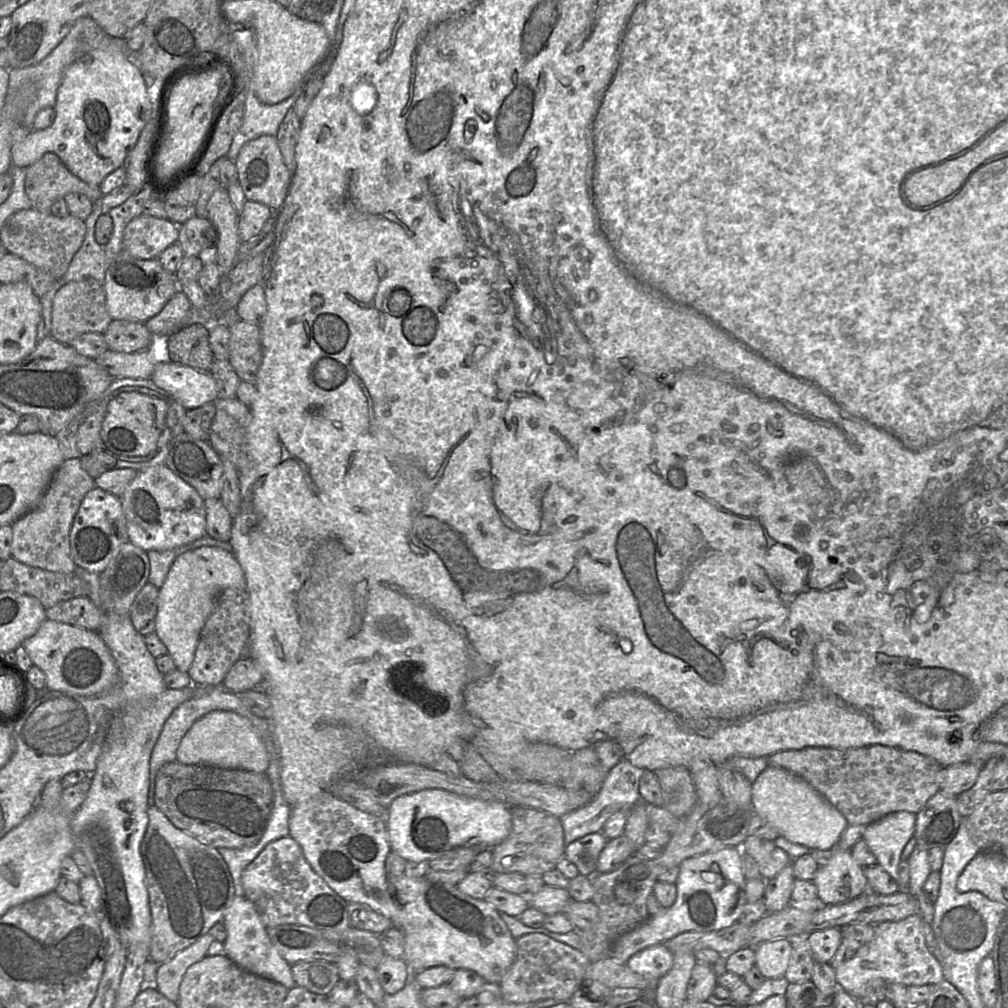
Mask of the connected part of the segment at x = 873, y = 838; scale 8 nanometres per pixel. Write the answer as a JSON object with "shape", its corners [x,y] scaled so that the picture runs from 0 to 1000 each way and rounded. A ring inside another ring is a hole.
{"shape":[[[887,806],[859,819],[855,833],[859,835],[875,860],[889,875],[894,846],[908,825],[909,809]]]}

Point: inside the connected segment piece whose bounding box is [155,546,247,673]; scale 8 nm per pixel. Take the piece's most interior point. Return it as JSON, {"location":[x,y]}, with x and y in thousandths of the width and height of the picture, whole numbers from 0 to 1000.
{"location":[187,591]}

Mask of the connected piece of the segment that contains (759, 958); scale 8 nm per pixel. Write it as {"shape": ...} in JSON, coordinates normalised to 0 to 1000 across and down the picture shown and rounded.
{"shape":[[[772,931],[757,935],[749,939],[749,958],[759,971],[779,969],[786,942],[786,932]]]}

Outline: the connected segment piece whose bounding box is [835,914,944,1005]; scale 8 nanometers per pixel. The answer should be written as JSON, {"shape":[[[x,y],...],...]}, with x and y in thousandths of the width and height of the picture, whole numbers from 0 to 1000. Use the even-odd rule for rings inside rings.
{"shape":[[[903,908],[892,914],[877,914],[866,918],[867,930],[855,938],[848,947],[828,961],[832,979],[854,997],[870,996],[877,992],[874,977],[878,973],[904,977],[930,976],[937,972],[935,959],[920,939],[914,922],[914,909]]]}

